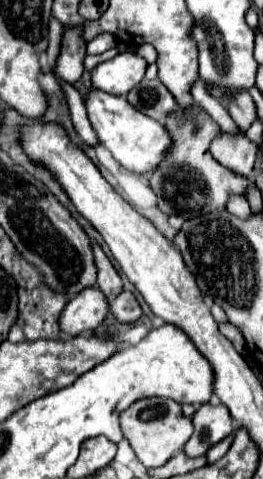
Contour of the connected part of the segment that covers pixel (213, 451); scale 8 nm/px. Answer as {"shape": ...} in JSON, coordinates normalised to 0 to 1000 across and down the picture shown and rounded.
{"shape":[[[871,908],[871,912],[856,912],[848,921],[833,921],[825,929],[810,929],[810,933],[787,942],[787,967],[817,967],[833,954],[848,954],[856,942],[878,933],[878,925],[886,925],[886,908]]]}

